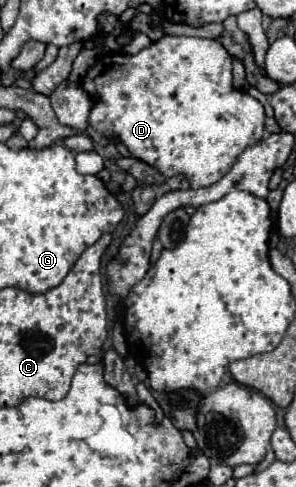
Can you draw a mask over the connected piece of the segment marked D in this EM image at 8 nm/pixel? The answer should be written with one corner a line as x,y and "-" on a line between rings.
163,36
139,56
105,54
89,68
83,80
83,90
93,96
91,126
105,138
117,134
129,152
155,166
163,176
183,174
191,188
211,186
227,174
237,156
251,144
257,144
264,135
265,110
261,102
247,92
235,90
231,82
231,56
217,40

